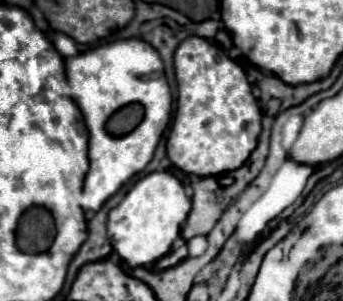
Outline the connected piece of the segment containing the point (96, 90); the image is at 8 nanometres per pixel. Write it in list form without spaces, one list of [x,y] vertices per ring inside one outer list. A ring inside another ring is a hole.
[[[141,38],[115,40],[79,56],[65,58],[65,70],[71,98],[83,112],[89,130],[91,168],[85,176],[81,206],[83,210],[97,212],[109,196],[113,196],[129,178],[133,178],[151,162],[163,130],[171,123],[171,90],[163,74],[163,62],[157,50]],[[131,102],[141,104],[145,110],[141,124],[125,136],[111,136],[105,130],[107,120],[111,114]]]

